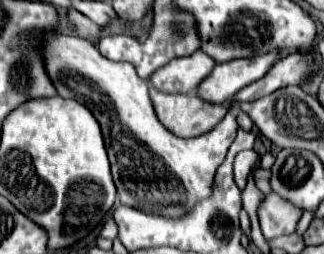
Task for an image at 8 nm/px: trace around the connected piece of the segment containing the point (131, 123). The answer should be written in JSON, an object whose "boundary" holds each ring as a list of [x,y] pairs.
{"boundary":[[[60,33],[58,37],[50,37],[50,41],[46,41],[46,53],[42,55],[46,57],[44,69],[52,85],[56,87],[56,93],[60,97],[74,99],[86,105],[98,119],[102,127],[106,151],[110,157],[114,185],[116,185],[118,199],[122,205],[142,209],[144,213],[158,213],[162,217],[180,217],[182,213],[188,213],[196,205],[196,201],[210,197],[212,185],[214,185],[214,173],[218,165],[224,161],[226,151],[232,145],[238,131],[234,111],[228,111],[226,117],[212,131],[194,139],[180,139],[158,121],[154,107],[150,103],[150,97],[148,97],[148,83],[136,75],[130,63],[110,61],[90,41],[80,39],[80,37],[60,35]]]}

